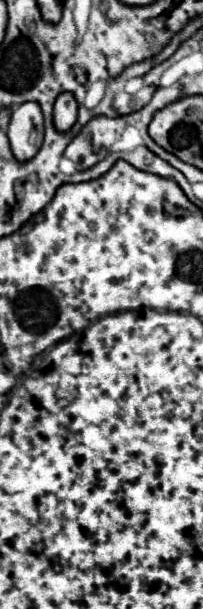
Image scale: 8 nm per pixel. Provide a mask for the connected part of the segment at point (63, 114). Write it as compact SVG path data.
M70 91L58 95L54 103L54 125L58 131L68 131L76 123L78 115L78 101Z

